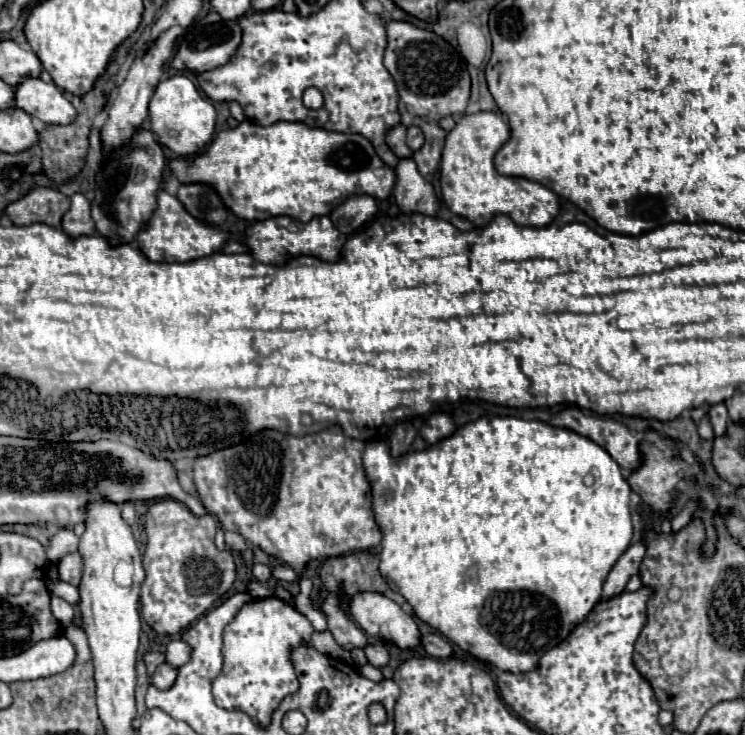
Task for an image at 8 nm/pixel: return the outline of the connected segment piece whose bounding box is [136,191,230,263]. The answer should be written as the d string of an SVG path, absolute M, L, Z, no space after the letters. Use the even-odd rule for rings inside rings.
M166 191L158 193L158 209L154 211L152 219L146 223L146 227L138 233L138 247L144 251L144 255L150 261L166 261L166 263L184 263L184 261L194 261L200 257L206 257L210 253L220 251L230 233L216 227L216 225L206 225L204 221L198 221L192 217L184 205L178 201L178 197L168 195Z

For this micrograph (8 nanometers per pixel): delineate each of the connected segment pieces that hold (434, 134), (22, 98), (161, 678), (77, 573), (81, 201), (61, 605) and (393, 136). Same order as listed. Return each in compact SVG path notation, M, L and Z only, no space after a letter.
M388 21L386 29L388 47L384 53L384 65L392 73L398 87L402 123L406 127L422 127L426 135L426 145L414 153L414 161L418 171L428 177L434 175L440 165L442 145L446 139L446 131L438 122L444 117L462 115L466 111L470 97L470 75L462 55L458 55L458 51L434 31L420 29L408 21Z
M28 77L16 89L16 105L50 125L68 125L76 119L74 105L54 83Z
M162 663L162 665L156 669L154 677L152 677L152 685L158 687L158 689L168 689L168 687L174 683L176 673L178 673L178 671L176 671L174 667L170 667L168 663Z
M68 553L60 559L58 563L58 571L60 571L60 579L70 583L70 585L80 585L80 577L82 577L82 557L80 553Z
M76 193L70 199L70 209L68 213L62 217L62 229L72 235L72 237L80 237L80 235L94 235L96 227L94 221L90 217L90 203L84 195Z
M52 597L52 613L54 613L54 617L62 623L64 629L72 623L74 609L72 609L72 605L66 603L64 599L60 599L60 597Z
M398 123L394 129L386 131L386 143L400 159L402 157L412 157L412 151L406 145L406 127L402 123Z

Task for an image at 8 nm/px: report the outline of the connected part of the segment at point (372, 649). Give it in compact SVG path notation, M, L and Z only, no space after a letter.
M376 643L376 645L368 645L368 647L364 649L364 653L366 653L368 661L370 661L374 667L384 667L384 665L390 661L390 655L388 655L386 647L380 645L380 643Z

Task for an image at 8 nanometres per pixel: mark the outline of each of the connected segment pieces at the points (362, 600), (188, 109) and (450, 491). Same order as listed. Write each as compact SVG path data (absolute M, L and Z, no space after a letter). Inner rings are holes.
M358 593L350 601L350 615L374 639L392 641L400 649L414 649L420 645L416 621L382 593Z
M174 75L156 87L150 99L150 129L158 133L160 143L174 151L176 155L196 155L202 153L214 137L216 129L216 109L206 99L196 85L186 75Z
M497 416L497 417L481 417L474 423L468 423L464 427L458 427L450 437L422 449L422 451L410 451L410 453L404 453L400 457L392 457L390 453L390 447L388 443L384 441L366 441L366 449L364 449L364 469L366 469L366 475L368 475L368 481L372 485L372 503L374 503L374 515L376 515L376 523L380 525L380 531L384 535L382 539L382 551L380 551L380 573L382 577L386 579L386 582L393 590L398 591L404 595L404 599L414 607L414 613L420 621L432 625L434 629L438 629L444 637L452 639L452 643L456 643L460 649L464 649L466 653L474 655L476 659L480 661L486 661L502 671L510 671L510 673L524 673L524 671L534 671L538 667L538 661L542 657L542 653L546 653L548 649L552 649L554 645L562 643L570 633L572 629L582 623L586 619L586 615L590 613L590 609L600 601L600 595L602 595L602 583L606 579L606 575L610 573L612 565L618 561L618 557L630 547L630 541L632 541L632 519L630 519L630 485L628 481L624 479L622 475L622 469L620 465L610 457L610 453L606 449L602 449L598 443L590 441L588 437L582 437L570 429L562 429L562 427L554 427L554 425L548 425L548 423L542 423L539 420L526 420L518 419L513 416ZM592 475L594 477L594 483L586 483L586 477Z

